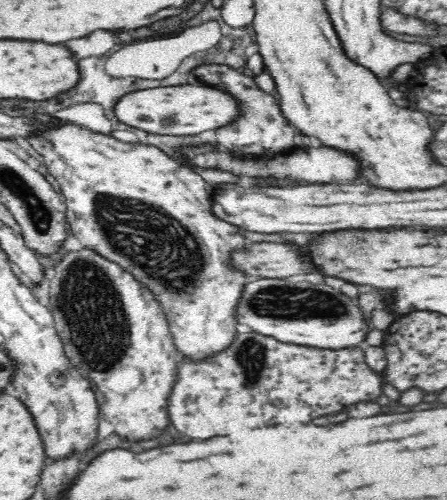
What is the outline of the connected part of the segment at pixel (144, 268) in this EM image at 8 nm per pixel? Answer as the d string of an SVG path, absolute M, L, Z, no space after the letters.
M75 123L57 125L57 129L49 127L27 141L39 155L43 155L45 167L63 189L67 223L71 223L73 237L81 241L83 249L95 251L121 265L153 293L163 309L181 359L189 363L205 363L229 349L239 335L235 329L239 323L237 305L247 287L245 271L233 263L233 255L243 253L247 247L243 235L239 235L239 227L215 215L213 189L209 189L209 183L159 147L123 143Z

